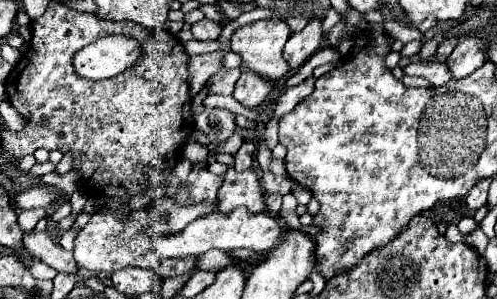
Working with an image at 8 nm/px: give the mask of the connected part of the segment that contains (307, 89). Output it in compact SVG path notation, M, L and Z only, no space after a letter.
M309 77L303 83L299 83L297 87L291 87L287 91L283 91L283 95L279 97L277 107L275 107L275 117L283 117L291 109L295 109L295 105L299 101L303 101L307 95L311 95L313 93L313 83L315 83L315 77Z

